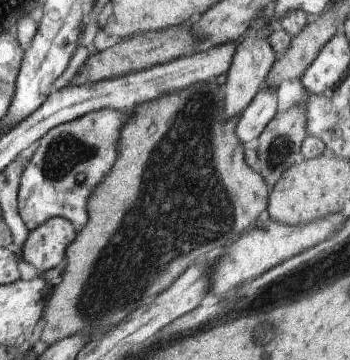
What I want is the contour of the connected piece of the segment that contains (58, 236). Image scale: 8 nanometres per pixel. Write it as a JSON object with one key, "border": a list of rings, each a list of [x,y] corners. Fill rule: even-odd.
{"border":[[[51,217],[28,231],[21,247],[21,260],[35,267],[38,273],[63,261],[67,245],[75,239],[75,229],[65,218]]]}

